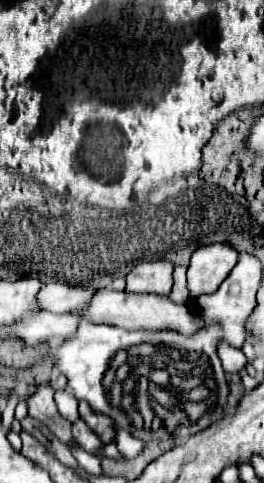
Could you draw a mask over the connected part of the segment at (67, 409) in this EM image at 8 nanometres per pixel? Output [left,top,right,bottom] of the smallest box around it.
[54,390,80,424]

